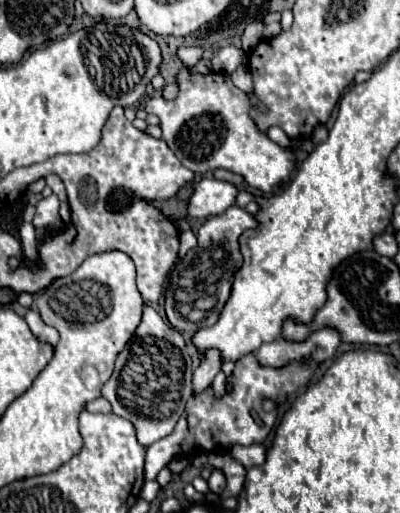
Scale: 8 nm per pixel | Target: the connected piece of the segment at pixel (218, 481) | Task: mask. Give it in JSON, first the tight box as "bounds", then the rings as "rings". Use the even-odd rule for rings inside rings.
{"bounds":[209,470,225,494],"rings":[[[213,470],[211,478],[209,478],[209,490],[213,494],[223,494],[223,490],[225,490],[225,474],[221,470]]]}

